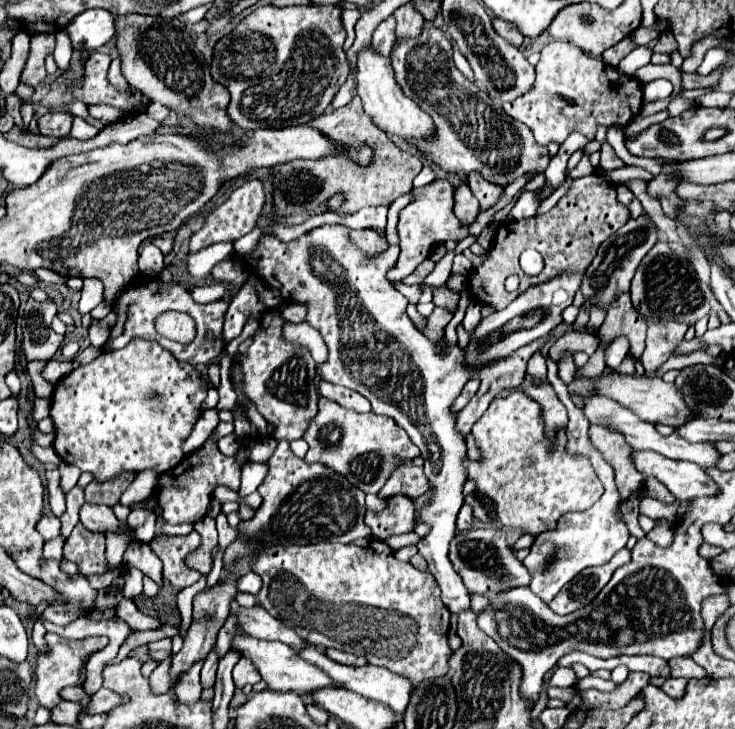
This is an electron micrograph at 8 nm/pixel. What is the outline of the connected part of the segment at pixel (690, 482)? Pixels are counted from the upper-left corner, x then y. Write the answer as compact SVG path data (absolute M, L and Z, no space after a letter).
M634 452L634 466L644 478L658 478L678 500L716 494L716 484L694 462L670 460L656 452Z

